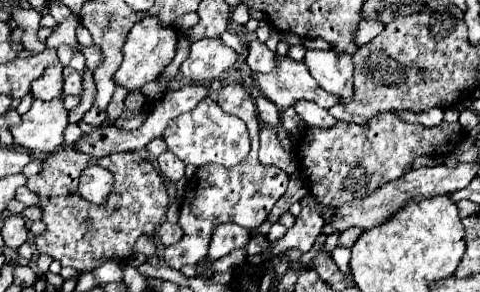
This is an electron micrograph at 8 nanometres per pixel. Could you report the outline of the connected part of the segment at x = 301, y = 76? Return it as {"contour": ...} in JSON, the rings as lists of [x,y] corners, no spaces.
{"contour":[[[277,55],[275,61],[277,65],[271,73],[251,73],[251,77],[261,87],[261,93],[279,105],[279,109],[291,107],[301,99],[313,101],[323,109],[339,103],[339,97],[327,93],[315,83],[303,61],[295,61],[287,55]]]}

